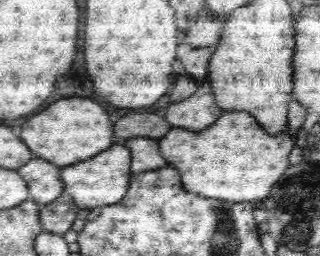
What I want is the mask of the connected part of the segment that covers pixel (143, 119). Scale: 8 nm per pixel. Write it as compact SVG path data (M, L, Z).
M131 114L123 116L115 124L115 136L119 138L137 138L137 136L147 136L147 138L163 138L171 126L167 120L163 120L157 114Z

